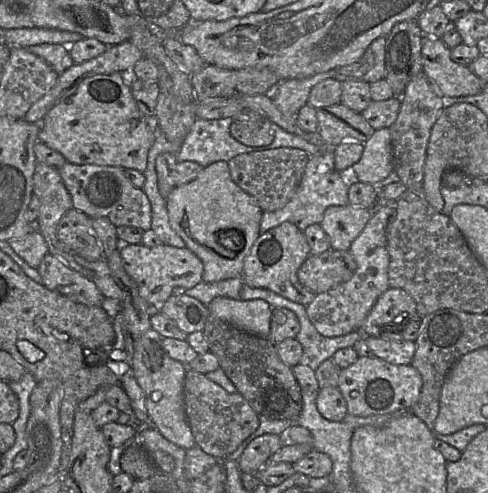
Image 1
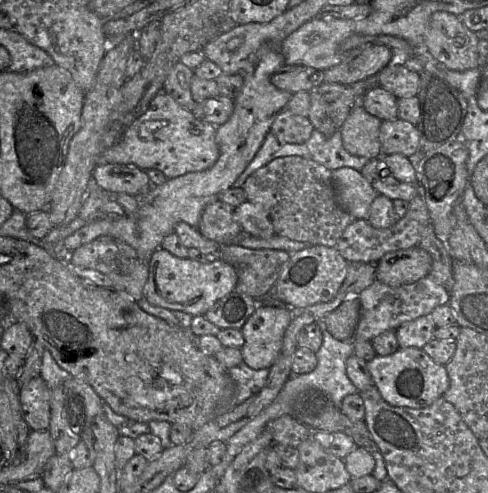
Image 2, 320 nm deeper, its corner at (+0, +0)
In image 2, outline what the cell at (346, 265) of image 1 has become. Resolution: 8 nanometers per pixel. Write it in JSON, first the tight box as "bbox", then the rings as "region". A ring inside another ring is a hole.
{"bbox":[376,247,432,287],"region":[[[419,247],[385,254],[376,263],[376,280],[390,287],[412,284],[428,276],[432,257]]]}

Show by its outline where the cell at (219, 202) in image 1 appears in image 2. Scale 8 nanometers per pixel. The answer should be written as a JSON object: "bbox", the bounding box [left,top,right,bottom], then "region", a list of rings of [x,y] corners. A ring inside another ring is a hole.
{"bbox":[233,200,276,239],"region":[[[246,200],[234,208],[233,217],[240,224],[243,234],[262,239],[268,239],[276,235],[271,216],[262,204]]]}

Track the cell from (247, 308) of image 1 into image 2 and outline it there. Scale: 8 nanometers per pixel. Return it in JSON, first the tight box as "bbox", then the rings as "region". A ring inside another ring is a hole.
{"bbox":[240,306,291,369],"region":[[[259,306],[241,328],[245,340],[243,346],[240,348],[243,363],[252,369],[270,368],[281,354],[284,335],[290,321],[291,313],[287,306]]]}

